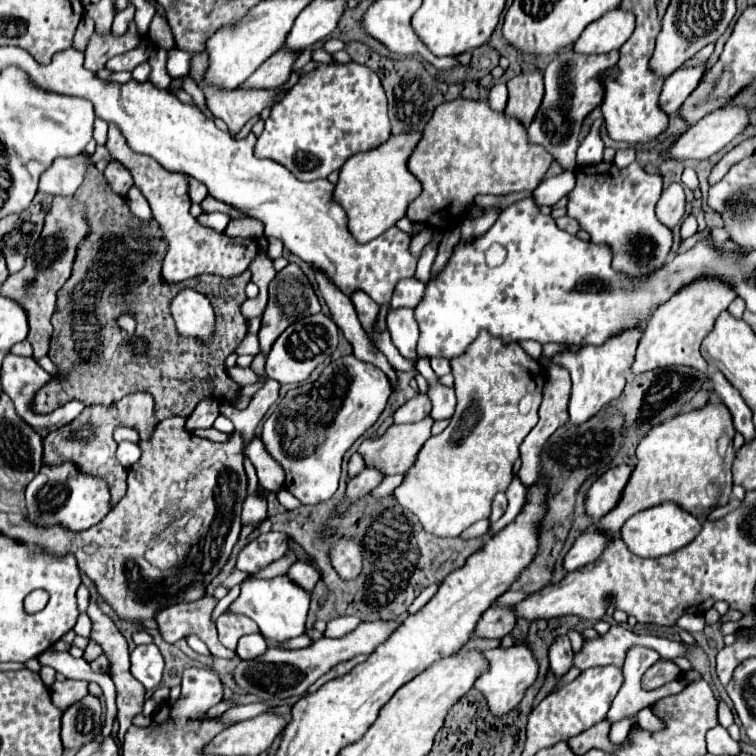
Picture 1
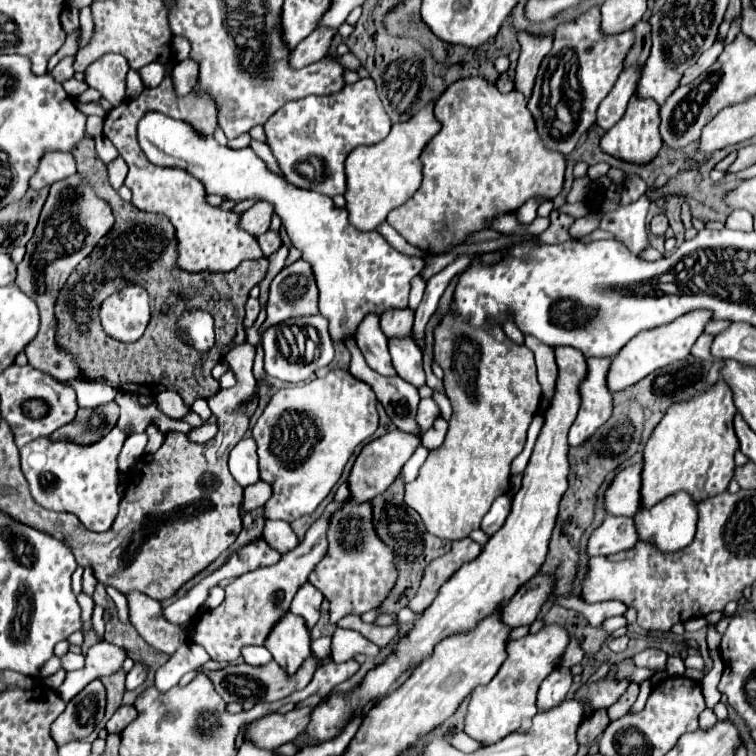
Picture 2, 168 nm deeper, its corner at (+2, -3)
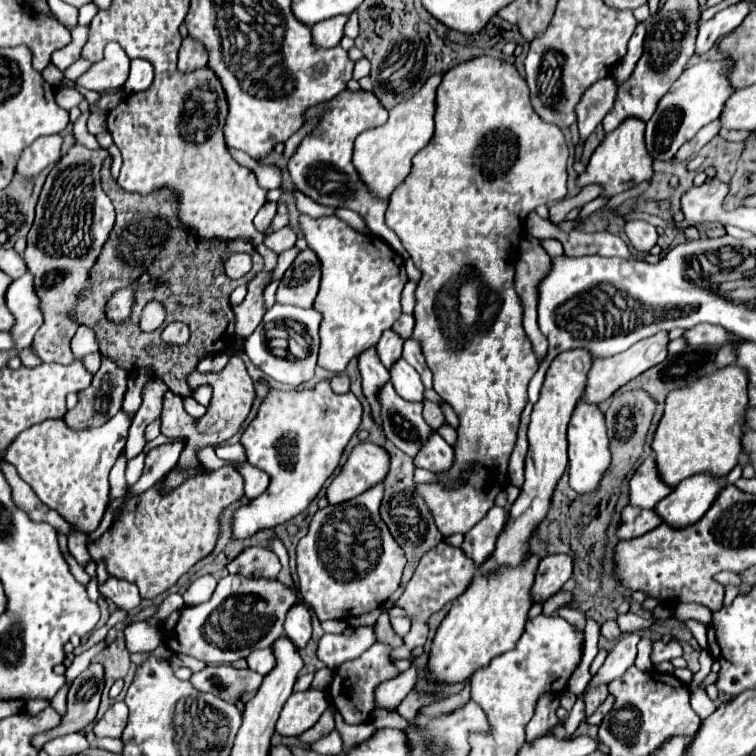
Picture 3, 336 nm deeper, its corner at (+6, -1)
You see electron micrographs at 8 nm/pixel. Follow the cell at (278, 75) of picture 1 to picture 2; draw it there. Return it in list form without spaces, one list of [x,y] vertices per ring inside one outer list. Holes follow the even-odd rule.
[[[319,28],[317,32],[311,32],[305,40],[301,40],[301,44],[297,44],[295,50],[289,52],[289,66],[293,70],[305,68],[307,64],[313,64],[317,60],[321,60],[331,44],[331,38],[337,30],[331,28]]]

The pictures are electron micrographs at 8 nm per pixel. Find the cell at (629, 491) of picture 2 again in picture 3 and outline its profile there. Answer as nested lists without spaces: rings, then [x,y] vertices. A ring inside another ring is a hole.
[[[655,456],[643,460],[639,470],[631,478],[629,488],[631,488],[631,494],[629,494],[631,504],[641,506],[641,508],[655,508],[657,502],[661,502],[673,490],[659,476],[659,470],[655,466]]]

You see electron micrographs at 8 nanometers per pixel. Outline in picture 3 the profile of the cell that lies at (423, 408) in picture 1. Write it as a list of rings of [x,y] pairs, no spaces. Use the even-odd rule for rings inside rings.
[[[425,400],[423,418],[425,418],[425,422],[427,422],[433,430],[439,430],[439,428],[445,424],[445,416],[443,416],[443,412],[441,412],[441,406],[435,404],[435,402],[429,402],[429,400]]]

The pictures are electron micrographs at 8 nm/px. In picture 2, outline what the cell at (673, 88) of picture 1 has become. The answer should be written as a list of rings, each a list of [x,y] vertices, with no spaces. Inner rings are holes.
[[[715,42],[707,52],[703,52],[703,56],[691,66],[691,68],[687,68],[687,72],[683,74],[683,78],[681,78],[681,82],[679,82],[679,86],[685,86],[685,84],[691,84],[693,82],[693,78],[697,78],[699,74],[703,74],[717,58],[719,58],[719,54],[723,52],[723,42]]]

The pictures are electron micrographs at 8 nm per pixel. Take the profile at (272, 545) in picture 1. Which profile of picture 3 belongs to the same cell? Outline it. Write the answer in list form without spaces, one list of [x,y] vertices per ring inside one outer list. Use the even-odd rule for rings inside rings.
[[[247,548],[227,566],[229,574],[241,574],[245,578],[275,580],[281,564],[279,558],[267,548]]]

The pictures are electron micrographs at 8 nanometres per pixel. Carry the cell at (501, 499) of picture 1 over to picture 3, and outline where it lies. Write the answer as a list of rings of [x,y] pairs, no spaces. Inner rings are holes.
[[[493,506],[483,520],[479,520],[467,534],[461,544],[465,556],[473,558],[479,568],[495,550],[495,542],[505,526],[505,510],[501,506]]]

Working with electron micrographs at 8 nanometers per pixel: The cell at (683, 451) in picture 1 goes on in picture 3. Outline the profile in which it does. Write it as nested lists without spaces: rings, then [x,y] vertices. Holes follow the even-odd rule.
[[[729,364],[725,368],[715,370],[709,376],[701,376],[697,378],[697,382],[681,390],[671,390],[665,402],[665,414],[653,438],[653,450],[657,454],[657,468],[661,478],[669,486],[677,486],[681,480],[699,472],[711,472],[715,476],[729,474],[737,466],[739,454],[743,452],[741,438],[743,438],[745,410],[747,410],[747,378],[745,370],[741,370],[741,366],[737,364]]]

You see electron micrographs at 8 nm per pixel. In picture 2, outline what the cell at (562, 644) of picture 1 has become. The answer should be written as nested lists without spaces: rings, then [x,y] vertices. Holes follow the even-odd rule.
[[[563,666],[553,668],[553,672],[541,682],[537,706],[541,710],[549,710],[549,708],[561,704],[567,698],[571,682],[573,682],[573,676],[571,676],[569,668],[563,668]]]

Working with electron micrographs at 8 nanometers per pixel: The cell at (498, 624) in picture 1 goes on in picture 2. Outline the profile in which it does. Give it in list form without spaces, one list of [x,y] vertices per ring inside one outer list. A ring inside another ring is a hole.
[[[537,574],[525,582],[517,594],[501,608],[501,622],[509,628],[529,626],[537,618],[543,602],[553,592],[553,578]]]

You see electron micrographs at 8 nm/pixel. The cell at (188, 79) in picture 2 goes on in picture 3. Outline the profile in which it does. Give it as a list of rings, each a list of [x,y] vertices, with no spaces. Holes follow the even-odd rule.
[[[183,38],[181,50],[179,50],[179,70],[191,72],[195,68],[207,66],[207,50],[201,46],[201,42],[193,38]]]

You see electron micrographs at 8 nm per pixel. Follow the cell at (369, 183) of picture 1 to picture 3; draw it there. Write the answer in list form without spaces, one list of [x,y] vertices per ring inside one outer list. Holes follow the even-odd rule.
[[[433,74],[427,78],[425,86],[413,98],[397,104],[389,112],[389,120],[379,128],[371,128],[357,136],[353,164],[361,180],[381,198],[389,198],[391,192],[405,180],[411,170],[411,158],[429,144],[433,136],[433,114],[435,114],[435,90],[443,74]]]

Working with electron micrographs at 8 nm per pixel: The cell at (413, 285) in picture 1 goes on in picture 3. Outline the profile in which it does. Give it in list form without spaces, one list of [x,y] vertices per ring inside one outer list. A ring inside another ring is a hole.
[[[385,330],[379,344],[375,346],[381,364],[389,370],[399,358],[401,358],[401,350],[403,350],[403,340],[393,332],[393,330]]]

